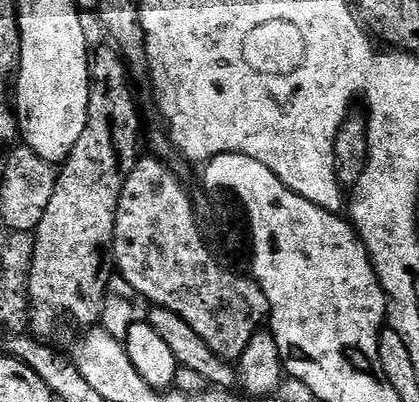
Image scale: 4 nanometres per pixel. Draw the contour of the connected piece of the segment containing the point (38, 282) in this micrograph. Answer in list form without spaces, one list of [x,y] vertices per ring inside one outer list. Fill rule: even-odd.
[[[107,44],[95,48],[90,55],[90,59],[91,91],[89,92],[89,116],[85,124],[85,132],[81,132],[81,140],[77,140],[73,152],[68,156],[66,162],[62,163],[55,180],[55,187],[53,188],[53,200],[49,200],[49,208],[45,208],[45,216],[41,220],[41,224],[33,231],[36,240],[36,254],[33,256],[30,274],[27,278],[27,290],[33,307],[29,314],[32,326],[30,329],[39,336],[47,336],[43,334],[50,332],[51,325],[53,325],[62,314],[68,314],[77,325],[83,326],[82,328],[94,327],[96,323],[102,319],[105,300],[109,293],[109,287],[107,287],[107,285],[111,282],[111,270],[113,274],[115,225],[117,224],[117,208],[121,200],[121,188],[125,188],[125,180],[129,180],[129,172],[133,172],[136,162],[138,162],[141,157],[141,151],[139,151],[139,110],[135,107],[135,98],[131,95],[130,84],[127,83],[127,78],[129,79],[129,67],[127,63],[123,61],[118,50]]]

